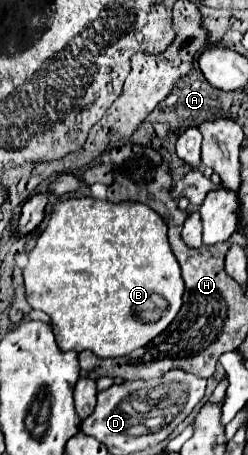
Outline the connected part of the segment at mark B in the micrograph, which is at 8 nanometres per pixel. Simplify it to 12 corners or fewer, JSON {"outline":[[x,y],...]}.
{"outline":[[53,207],[23,277],[59,349],[129,355],[185,291],[163,217]]}

